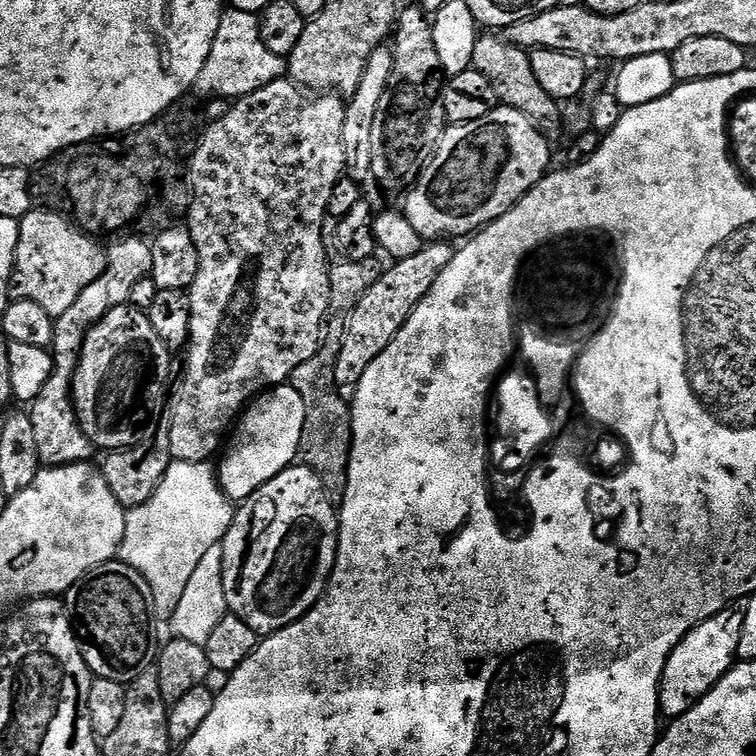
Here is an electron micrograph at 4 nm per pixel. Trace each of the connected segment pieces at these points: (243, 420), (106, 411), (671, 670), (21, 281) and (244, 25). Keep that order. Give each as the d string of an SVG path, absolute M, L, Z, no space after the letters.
M288 382L277 384L261 392L245 407L230 436L232 449L228 453L226 453L227 451L223 453L224 461L218 464L220 488L228 495L229 500L243 502L250 499L259 488L266 486L266 482L270 482L270 478L293 467L295 460L292 459L295 456L297 459L301 455L302 426L305 422L306 402L302 402L302 394L298 394L298 390L294 390L291 383Z
M131 302L114 306L114 310L107 312L89 330L72 379L72 405L76 407L78 422L93 446L103 450L133 448L136 444L146 444L155 439L156 433L161 431L170 404L168 379L172 376L172 358L173 353L151 324L149 313Z
M744 602L729 604L718 614L706 618L706 622L694 626L694 630L674 646L660 679L660 710L665 717L686 714L737 663L747 609Z
M44 206L33 207L30 212L19 219L18 242L16 260L13 262L11 281L11 299L29 300L38 302L46 314L53 318L66 314L74 302L78 302L78 294L90 286L90 282L97 280L106 270L108 253L100 248L99 239L93 238L89 233L81 230L67 215L56 210L49 210Z
M229 7L218 22L214 46L210 46L206 66L202 66L202 74L198 74L194 88L207 98L235 102L241 96L254 94L254 90L262 90L262 86L270 86L270 82L285 79L287 70L287 59L273 54L266 42L262 42L259 15Z

